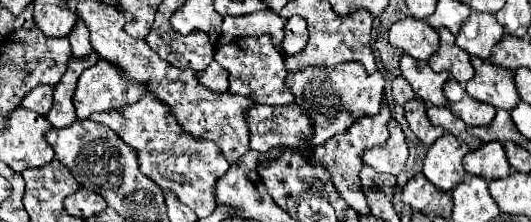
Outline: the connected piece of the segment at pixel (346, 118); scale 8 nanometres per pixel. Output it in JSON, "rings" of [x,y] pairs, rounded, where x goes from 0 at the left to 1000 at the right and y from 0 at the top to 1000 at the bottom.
{"rings":[[[640,288],[629,306],[580,297],[561,324],[542,324],[539,387],[554,423],[561,486],[588,541],[591,604],[576,631],[576,667],[603,658],[633,604],[648,604],[682,523],[708,523],[723,441],[719,324],[689,333],[682,288]]]}

